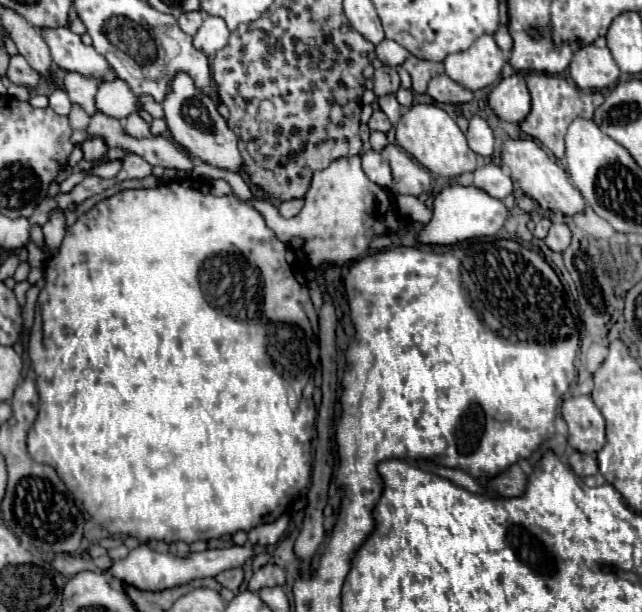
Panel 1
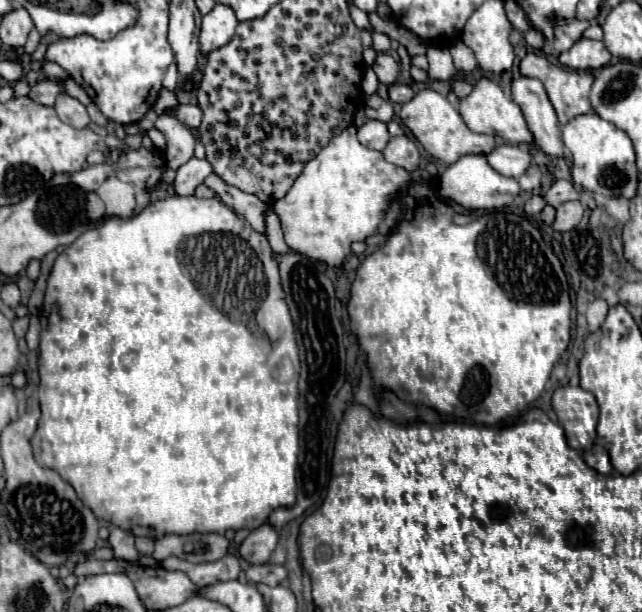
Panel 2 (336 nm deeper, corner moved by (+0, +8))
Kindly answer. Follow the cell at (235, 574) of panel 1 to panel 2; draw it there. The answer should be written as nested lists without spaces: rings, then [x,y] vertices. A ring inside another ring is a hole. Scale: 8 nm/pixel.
[[[226,554],[220,560],[202,562],[202,564],[192,564],[182,558],[168,558],[162,562],[162,566],[166,570],[186,572],[188,578],[192,578],[192,582],[196,586],[208,586],[208,584],[216,584],[216,582],[224,582],[224,580],[236,580],[240,574],[240,562],[232,554]]]

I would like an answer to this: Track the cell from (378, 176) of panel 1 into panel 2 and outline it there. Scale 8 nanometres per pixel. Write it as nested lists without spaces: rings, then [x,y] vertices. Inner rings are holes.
[[[368,120],[364,126],[358,128],[358,140],[366,148],[384,150],[384,146],[390,140],[388,126],[384,122],[380,122],[380,120]]]

